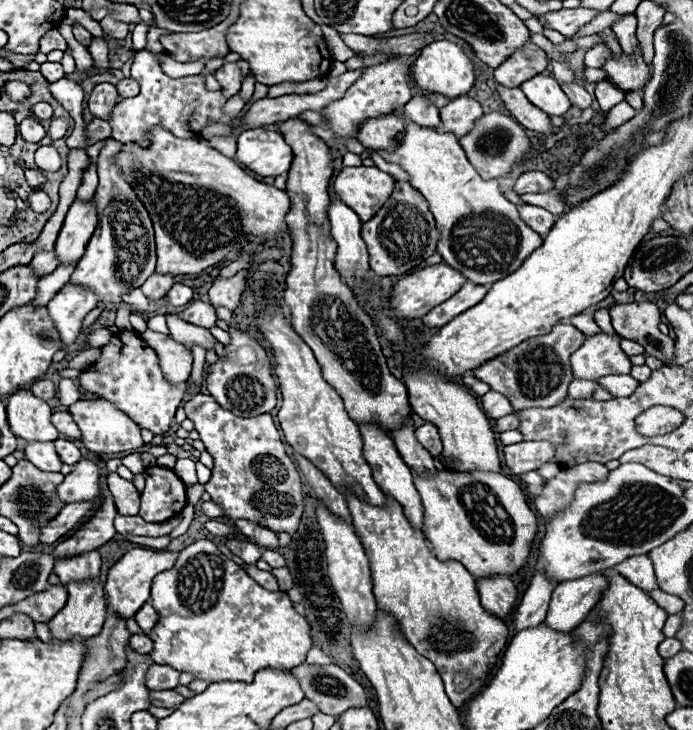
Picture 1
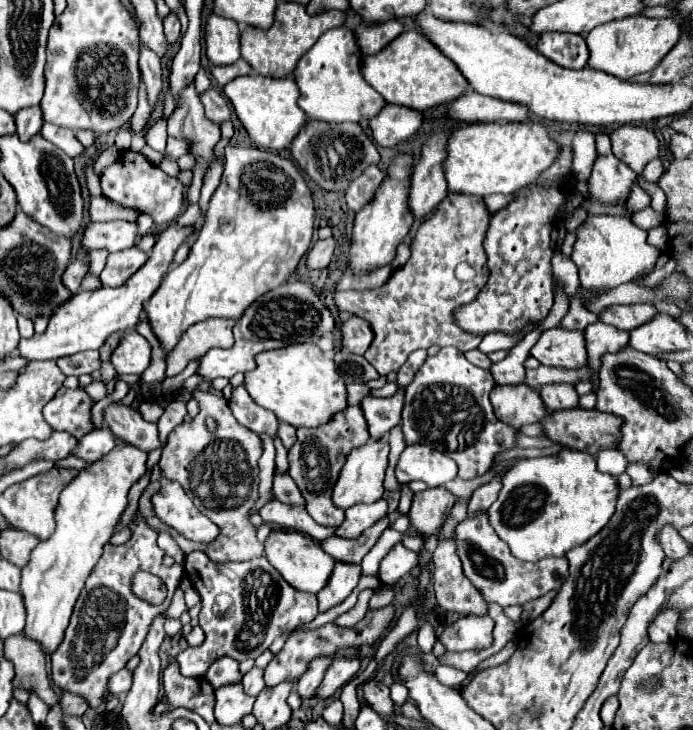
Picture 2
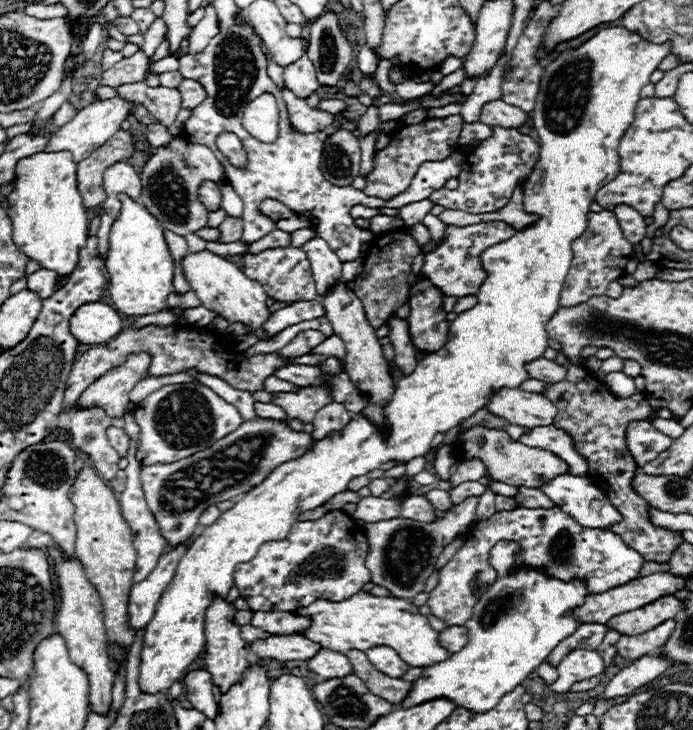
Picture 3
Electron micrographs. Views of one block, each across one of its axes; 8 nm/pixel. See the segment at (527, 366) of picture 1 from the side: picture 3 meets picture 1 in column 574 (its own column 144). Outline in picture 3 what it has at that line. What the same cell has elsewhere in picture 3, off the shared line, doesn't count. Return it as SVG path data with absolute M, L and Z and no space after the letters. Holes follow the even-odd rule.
M146 326L142 330L128 328L128 330L120 332L114 340L84 352L76 360L76 364L74 364L70 376L68 376L62 412L70 412L74 402L82 396L82 392L94 380L98 380L104 372L116 368L120 362L126 360L128 354L138 352L138 350L152 352L152 368L148 368L148 376L166 376L166 374L176 374L176 372L188 370L188 368L196 368L196 370L208 372L212 376L220 376L222 380L228 380L228 384L232 384L234 388L244 388L248 392L254 392L254 390L262 390L262 382L268 376L272 376L272 372L276 368L284 366L284 362L282 362L284 358L304 356L304 354L308 354L308 348L314 348L316 344L320 344L320 340L324 340L322 332L318 332L318 330L304 330L288 346L284 346L280 350L280 354L258 354L258 356L252 356L252 358L242 358L242 354L238 354L238 352L214 354L212 352L212 344L216 342L216 338L206 328L182 328L182 326L166 326L166 328Z

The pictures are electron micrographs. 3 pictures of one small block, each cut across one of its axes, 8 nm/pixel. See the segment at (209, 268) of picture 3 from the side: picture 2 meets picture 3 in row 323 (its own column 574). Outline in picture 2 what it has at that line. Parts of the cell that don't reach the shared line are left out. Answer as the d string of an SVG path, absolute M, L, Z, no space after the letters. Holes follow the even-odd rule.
M588 214L586 222L576 228L576 242L570 260L578 266L584 288L616 288L646 274L658 260L658 248L646 242L646 230L638 228L628 216Z

